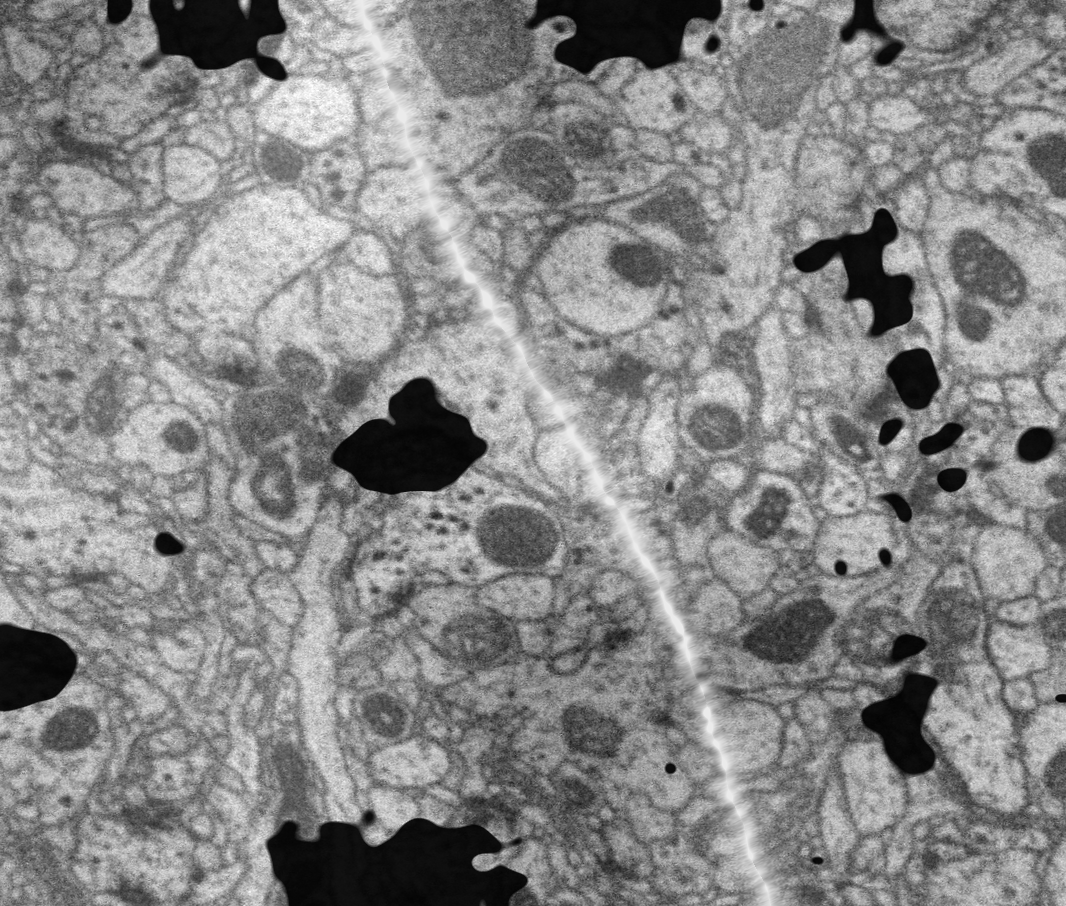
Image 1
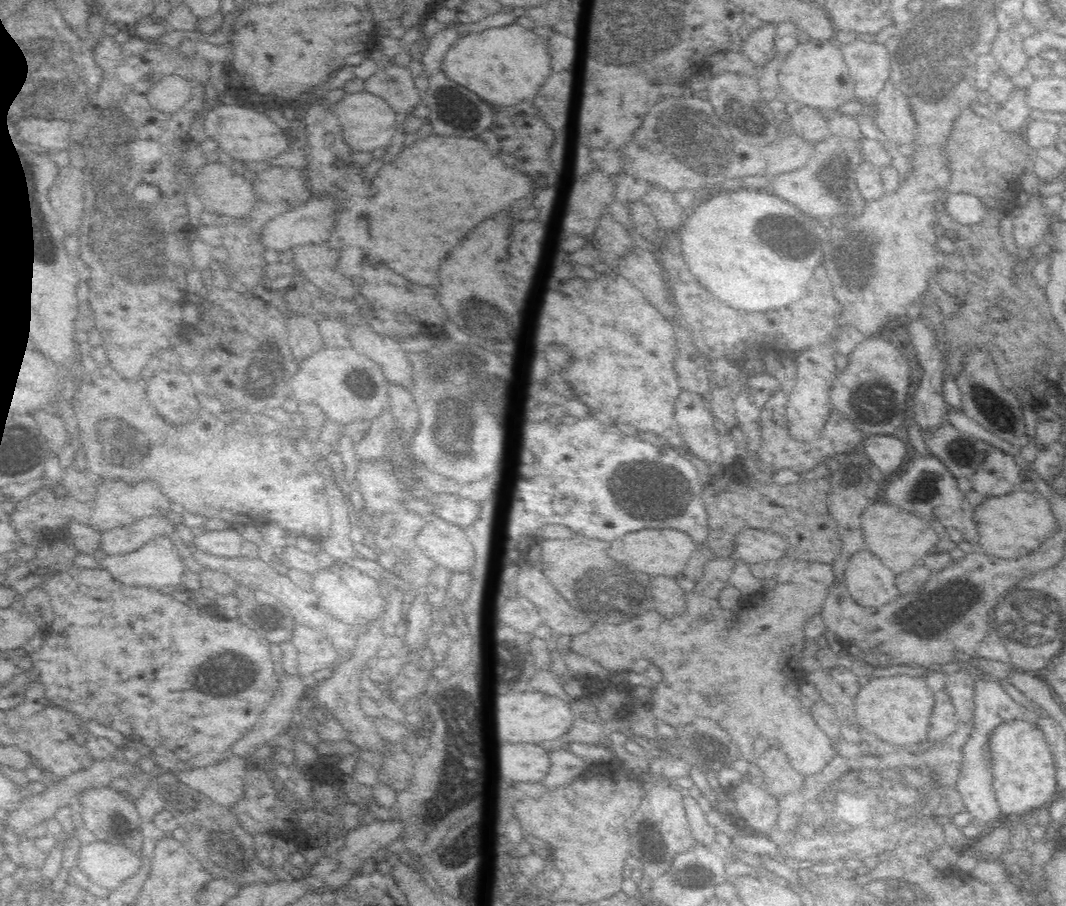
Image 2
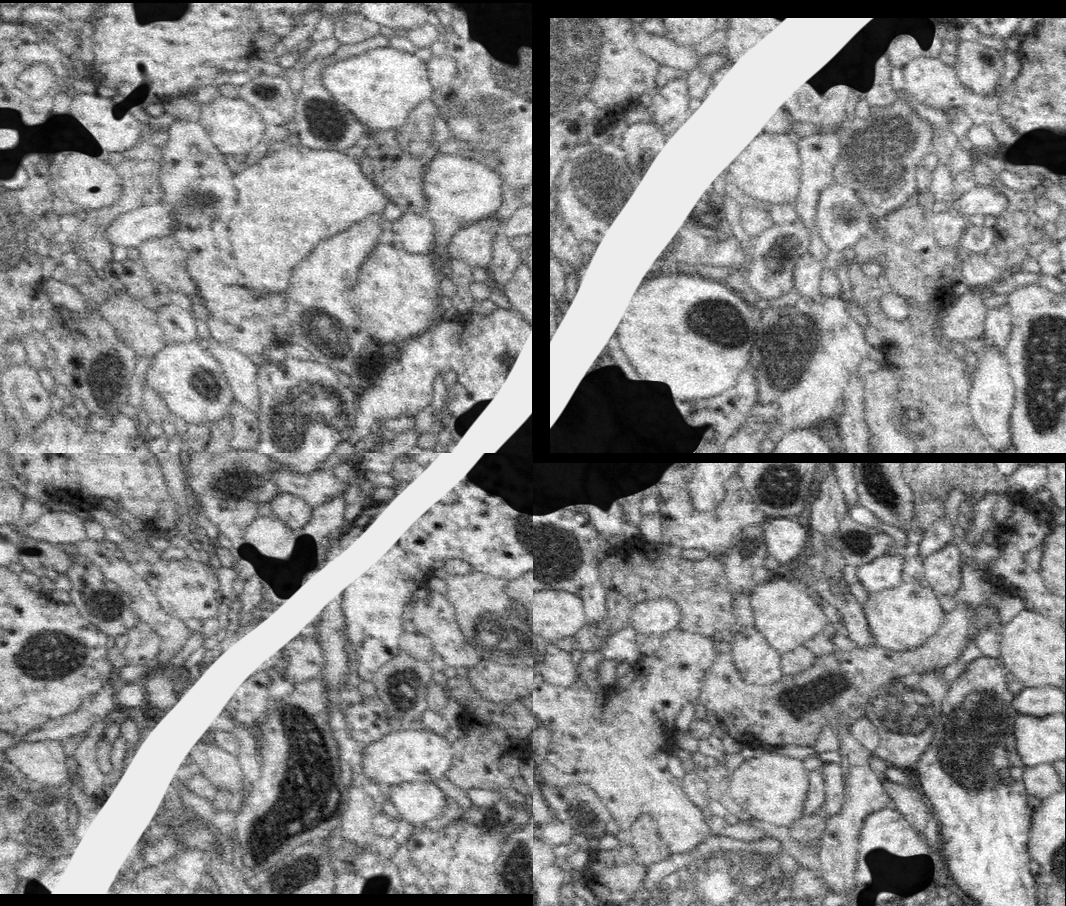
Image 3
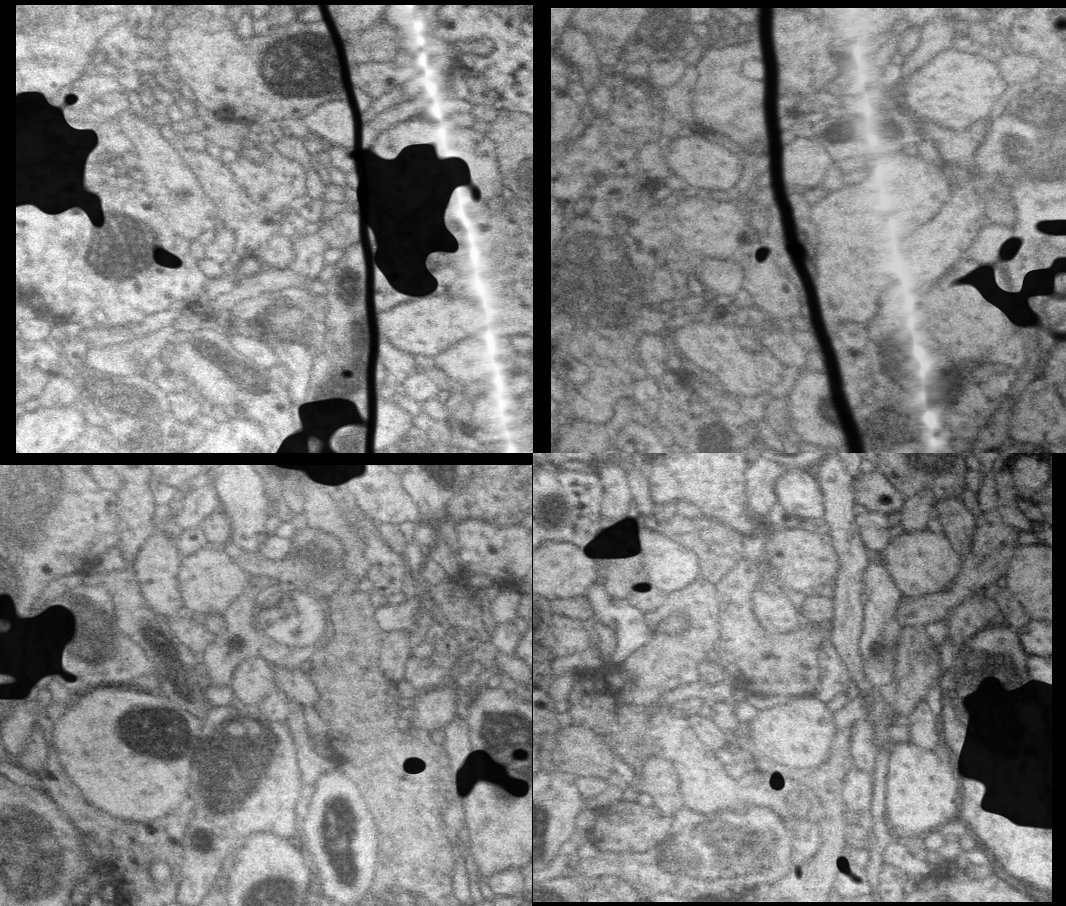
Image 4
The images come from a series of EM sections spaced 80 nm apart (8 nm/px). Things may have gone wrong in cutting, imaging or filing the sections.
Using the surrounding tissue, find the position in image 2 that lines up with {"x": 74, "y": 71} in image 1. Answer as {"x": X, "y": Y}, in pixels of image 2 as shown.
{"x": 251, "y": 17}

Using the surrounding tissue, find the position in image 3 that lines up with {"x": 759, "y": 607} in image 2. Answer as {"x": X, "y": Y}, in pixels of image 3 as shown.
{"x": 641, "y": 679}

